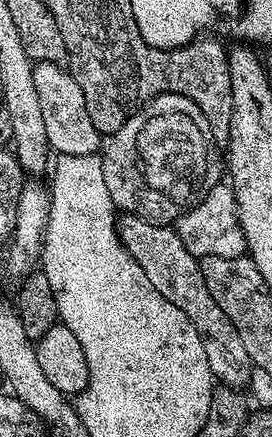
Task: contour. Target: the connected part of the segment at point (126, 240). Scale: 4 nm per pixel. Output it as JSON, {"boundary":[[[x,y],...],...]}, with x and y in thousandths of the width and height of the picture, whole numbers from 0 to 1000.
{"boundary":[[[449,492],[426,526],[445,558],[482,581],[482,590],[511,600],[555,654],[570,654],[599,682],[658,700],[658,709],[702,728],[717,755],[732,755],[746,773],[746,801],[761,801],[761,838],[776,838],[787,872],[842,888],[897,890],[923,865],[930,831],[893,792],[893,773],[879,773],[879,755],[849,746],[849,728],[835,728],[835,719],[805,709],[805,691],[776,682],[776,664],[761,664],[746,645],[728,588],[695,579],[632,519],[533,503],[518,494]]]}

